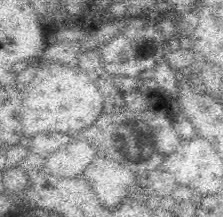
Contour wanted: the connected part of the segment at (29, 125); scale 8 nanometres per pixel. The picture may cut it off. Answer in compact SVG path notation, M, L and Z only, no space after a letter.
M57 61L36 64L36 78L24 90L22 104L22 124L26 136L36 136L40 132L64 132L76 134L94 124L102 112L102 96L90 76L72 65L61 65Z

